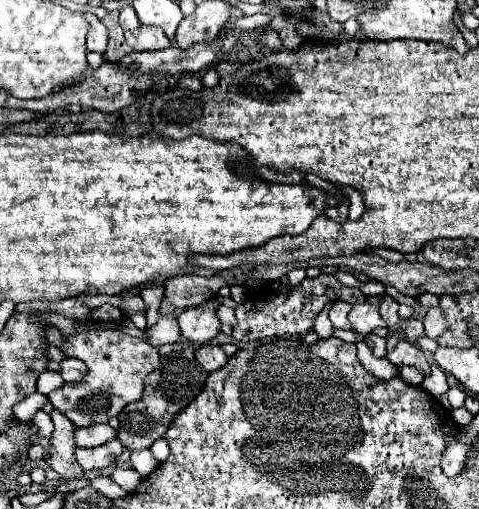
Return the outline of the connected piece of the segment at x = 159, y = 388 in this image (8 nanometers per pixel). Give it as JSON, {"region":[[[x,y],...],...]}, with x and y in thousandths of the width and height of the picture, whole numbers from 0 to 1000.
{"region":[[[374,690],[374,694],[353,694],[336,701],[336,721],[328,721],[315,737],[303,745],[303,772],[294,788],[269,792],[253,811],[248,811],[248,847],[244,859],[253,874],[269,886],[294,886],[311,882],[328,862],[344,855],[353,843],[357,827],[365,823],[370,811],[378,811],[424,764],[432,729],[411,713],[403,690]]]}

